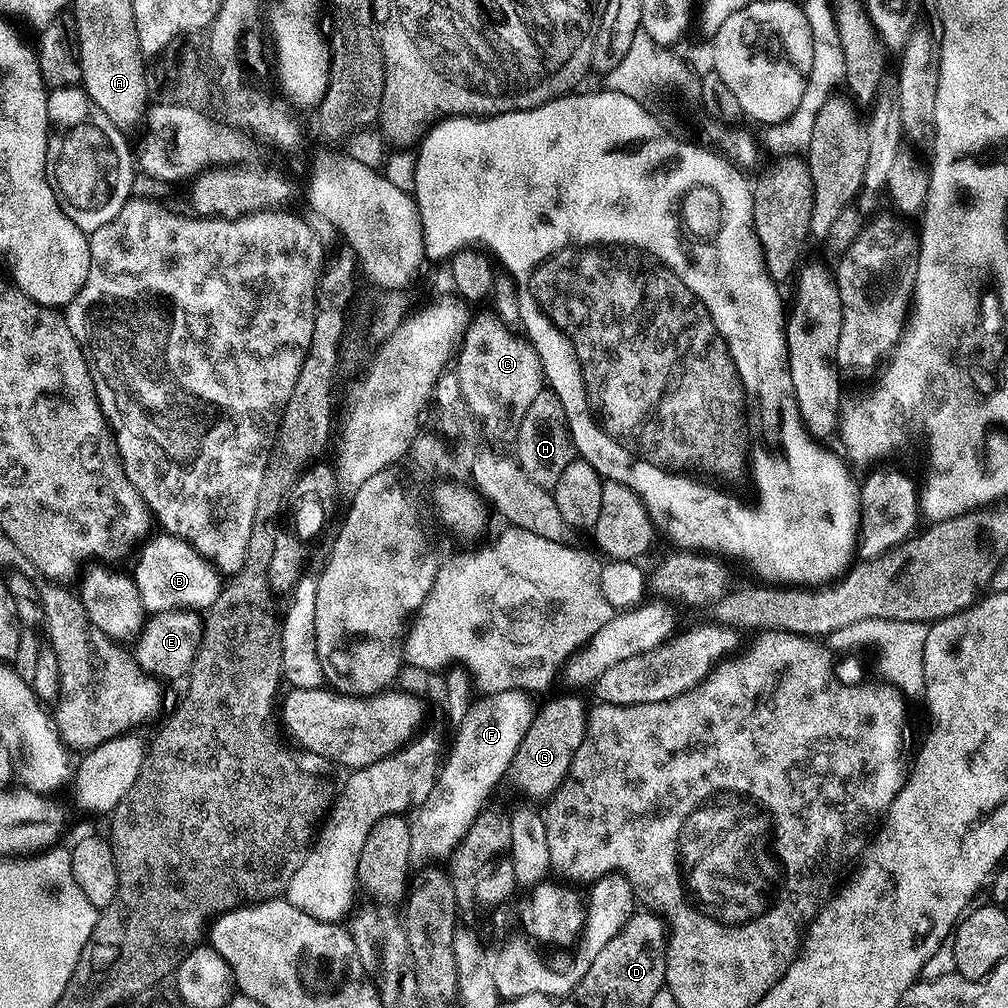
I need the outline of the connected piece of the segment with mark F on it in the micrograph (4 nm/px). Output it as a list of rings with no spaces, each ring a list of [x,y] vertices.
[[[499,692],[493,696],[481,695],[473,703],[472,708],[462,720],[455,725],[456,737],[452,740],[452,749],[447,749],[446,759],[436,777],[434,790],[426,798],[424,804],[415,809],[416,820],[411,821],[412,851],[420,854],[423,850],[428,856],[451,857],[452,851],[462,842],[476,817],[481,815],[484,799],[500,784],[500,779],[513,765],[520,751],[520,743],[524,741],[526,730],[530,730],[530,722],[534,715],[533,697],[527,692]]]

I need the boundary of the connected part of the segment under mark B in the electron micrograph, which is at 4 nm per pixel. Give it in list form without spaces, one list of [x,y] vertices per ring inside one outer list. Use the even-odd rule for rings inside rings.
[[[152,534],[143,541],[144,549],[137,551],[136,565],[130,568],[132,580],[136,583],[142,598],[145,613],[165,612],[175,608],[207,610],[218,598],[222,587],[221,573],[194,546],[182,538],[167,534]]]

